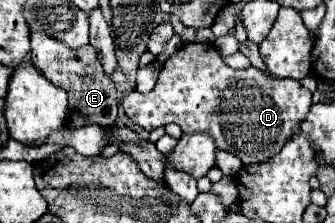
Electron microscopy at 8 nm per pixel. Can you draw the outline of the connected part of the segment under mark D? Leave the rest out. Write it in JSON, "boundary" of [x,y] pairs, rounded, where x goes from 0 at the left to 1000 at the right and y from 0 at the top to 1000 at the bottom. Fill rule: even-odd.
{"boundary":[[[552,197],[534,215],[528,242],[516,242],[481,305],[469,386],[445,422],[421,413],[385,413],[361,466],[373,466],[373,511],[379,529],[397,538],[397,556],[433,574],[433,583],[463,583],[487,574],[499,556],[528,556],[552,601],[582,601],[582,592],[612,592],[642,628],[642,655],[654,673],[690,682],[719,726],[731,735],[767,735],[767,726],[797,726],[809,717],[857,637],[857,619],[887,592],[893,547],[916,520],[928,484],[928,413],[904,395],[887,359],[863,350],[821,350],[809,332],[791,332],[755,296],[731,314],[696,314],[684,305],[660,242],[618,197]]]}

